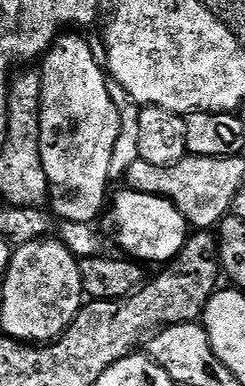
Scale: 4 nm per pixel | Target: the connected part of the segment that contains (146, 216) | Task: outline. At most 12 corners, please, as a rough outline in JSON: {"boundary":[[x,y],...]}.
{"boundary":[[121,190],[106,210],[129,259],[171,262],[190,237],[165,198]]}

